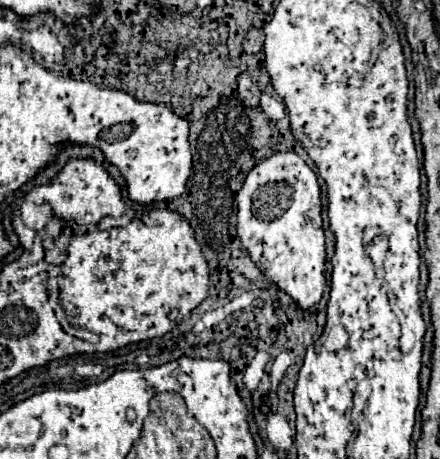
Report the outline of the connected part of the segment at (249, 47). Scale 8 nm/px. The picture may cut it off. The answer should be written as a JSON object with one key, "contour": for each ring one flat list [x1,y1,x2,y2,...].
{"contour":[[250,28,244,42,242,42,242,48,244,52,248,54,254,54,254,52,260,52,262,50,262,44,264,44,264,38,262,38,262,32,258,28]]}

